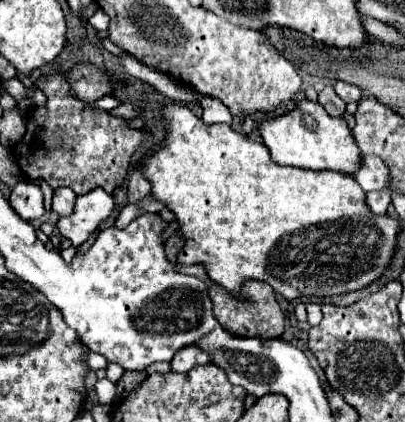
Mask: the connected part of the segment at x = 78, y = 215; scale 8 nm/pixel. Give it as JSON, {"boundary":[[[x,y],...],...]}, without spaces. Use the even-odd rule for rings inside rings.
{"boundary":[[[91,189],[79,195],[75,201],[75,211],[67,217],[59,217],[57,229],[63,237],[71,239],[75,247],[85,243],[115,211],[115,195],[105,189]]]}

